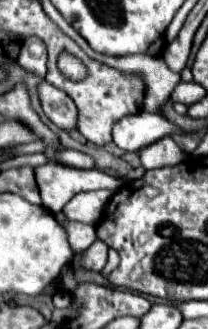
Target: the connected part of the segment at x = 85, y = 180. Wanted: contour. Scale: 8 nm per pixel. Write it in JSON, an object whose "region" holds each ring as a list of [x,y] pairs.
{"region":[[[54,161],[36,167],[36,181],[40,187],[42,203],[52,213],[60,213],[64,205],[78,193],[108,189],[116,192],[122,187],[123,181],[97,168],[94,171],[78,171],[62,167]]]}

